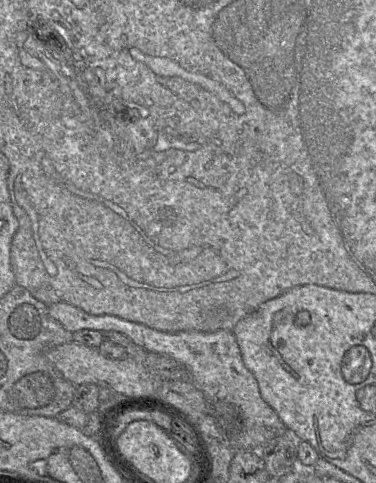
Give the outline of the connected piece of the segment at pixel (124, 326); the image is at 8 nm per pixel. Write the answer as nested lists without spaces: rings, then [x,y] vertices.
[[[65,302],[48,305],[48,311],[52,318],[71,333],[83,329],[117,331],[128,336],[137,349],[169,356],[184,365],[190,374],[190,381],[204,395],[207,414],[216,421],[227,439],[227,446],[233,450],[260,451],[273,439],[289,433],[274,409],[262,398],[258,382],[245,366],[232,331],[164,332],[117,316],[90,315]]]

